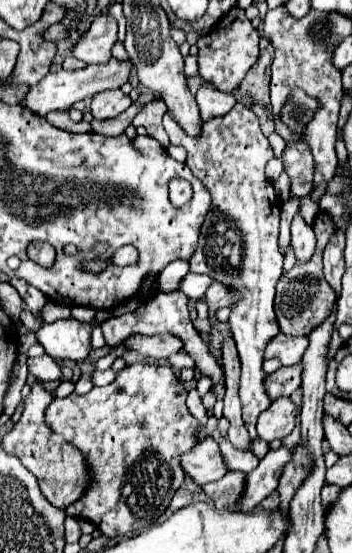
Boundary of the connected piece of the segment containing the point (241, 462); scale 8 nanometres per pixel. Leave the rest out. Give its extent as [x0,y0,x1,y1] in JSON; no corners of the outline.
[211,428,259,474]

